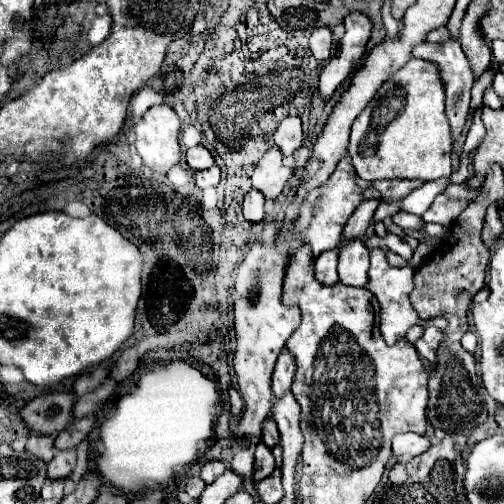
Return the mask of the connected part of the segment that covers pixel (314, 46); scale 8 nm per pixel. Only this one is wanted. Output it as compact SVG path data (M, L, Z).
M318 28L310 36L310 50L316 60L328 60L332 50L332 32L330 28Z

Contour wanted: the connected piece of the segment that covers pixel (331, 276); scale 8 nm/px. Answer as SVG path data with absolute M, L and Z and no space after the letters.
M330 250L330 252L322 252L316 262L314 262L314 274L316 280L324 286L336 284L338 282L338 272L336 272L336 264L338 264L338 250Z

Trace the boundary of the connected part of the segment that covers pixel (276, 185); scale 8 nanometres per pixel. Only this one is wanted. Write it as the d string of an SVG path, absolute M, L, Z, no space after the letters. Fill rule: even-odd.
M268 148L252 174L252 186L262 190L266 198L276 198L286 182L294 176L294 168L284 168L284 156L280 148Z

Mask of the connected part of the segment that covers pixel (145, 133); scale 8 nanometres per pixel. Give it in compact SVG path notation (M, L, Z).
M168 104L152 106L134 126L136 150L156 174L166 174L182 158L180 118Z

